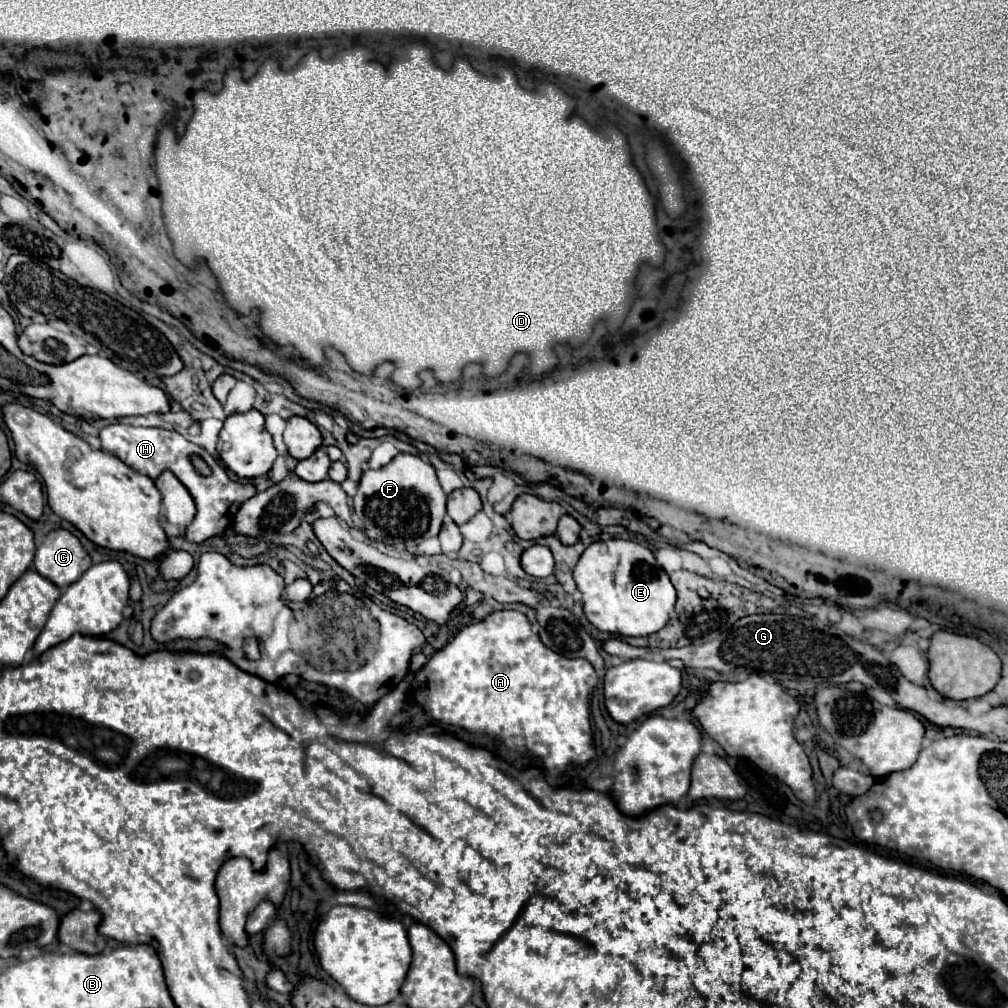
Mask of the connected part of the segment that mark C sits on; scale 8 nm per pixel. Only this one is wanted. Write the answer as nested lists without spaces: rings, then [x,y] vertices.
[[[64,528],[52,530],[34,556],[36,572],[54,582],[58,588],[66,588],[76,582],[90,566],[92,558],[86,548]]]

